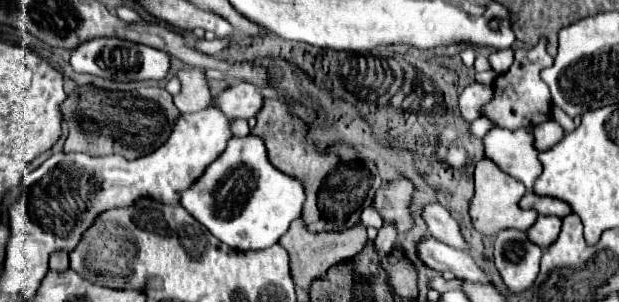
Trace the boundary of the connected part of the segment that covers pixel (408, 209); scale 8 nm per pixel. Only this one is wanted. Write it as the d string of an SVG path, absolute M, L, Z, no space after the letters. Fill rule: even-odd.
M396 179L384 183L374 197L374 205L382 211L384 223L396 223L400 233L406 233L414 227L412 219L412 197L416 193L416 185L408 179Z

